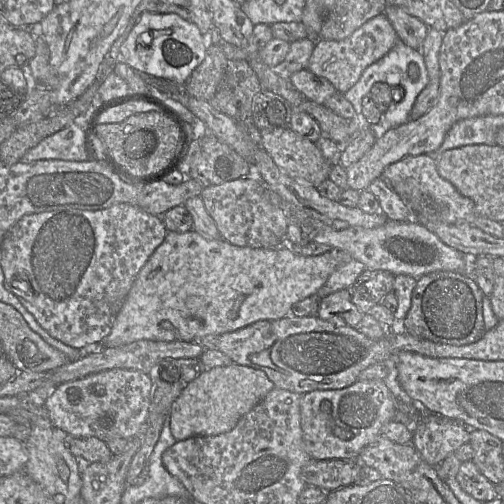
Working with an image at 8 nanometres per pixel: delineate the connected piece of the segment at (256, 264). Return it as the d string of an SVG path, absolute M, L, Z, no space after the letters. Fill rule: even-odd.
M191 230L191 231L185 232L185 233L177 233L177 232L167 231L166 237L165 237L165 240L163 241L163 243L153 252L153 254L150 256L150 258L148 259L148 261L146 262L144 267L138 273L136 279L134 280L134 282L132 284L132 287L128 293L128 295L126 296L126 299L123 302L123 305L122 305L120 311L118 312L118 314L114 320L110 334L101 343L103 343L104 348L114 348L114 347L127 345L127 344L130 344L130 343L133 343L133 342L136 342L139 340L153 340L153 341L166 341L166 342L178 340L178 341L184 341L184 342L194 342L195 339L199 339L199 338L207 336L207 335L218 335L218 334L227 333L227 332L233 332L235 330L244 328L244 327L246 327L250 324L253 324L257 321L260 321L260 320L278 320L278 319L281 319L281 318L286 317L287 315L290 314L290 310L291 310L291 307L293 304L295 304L295 303L297 303L297 302L299 302L305 298L308 298L310 296L317 296L318 291L325 284L325 282L327 281L330 274L336 268L335 250L340 250L340 249L332 249L331 251L323 253L323 254L318 255L318 256L301 256L301 255L298 255L298 254L295 254L294 252L292 252L288 247L285 246L285 244L280 245L280 246L275 247L275 248L239 247L239 246L235 246L235 245L229 243L228 241L226 241L224 239L205 238L201 234L196 232L195 230Z

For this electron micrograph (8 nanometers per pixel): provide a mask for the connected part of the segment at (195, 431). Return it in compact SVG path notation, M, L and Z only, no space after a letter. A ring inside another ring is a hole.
M232 363L228 366L204 370L193 381L189 382L171 406L168 419L170 430L177 441L195 436L216 436L231 431L239 419L256 406L275 385L267 375L258 369Z

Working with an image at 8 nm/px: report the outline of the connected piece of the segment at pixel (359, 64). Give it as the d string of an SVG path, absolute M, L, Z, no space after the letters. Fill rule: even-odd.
M381 13L360 26L343 40L318 38L307 68L317 76L326 78L337 92L346 93L360 79L363 71L385 56L400 40L385 13Z

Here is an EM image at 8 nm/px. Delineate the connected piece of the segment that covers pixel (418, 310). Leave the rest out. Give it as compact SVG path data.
M438 271L423 275L417 279L411 307L399 324L399 331L441 344L474 343L486 332L482 312L484 296L471 273Z

